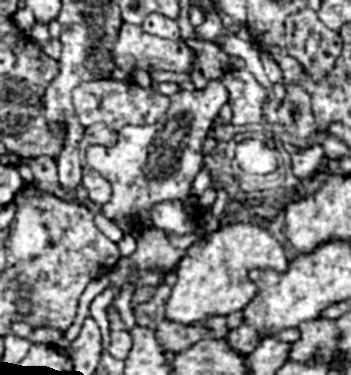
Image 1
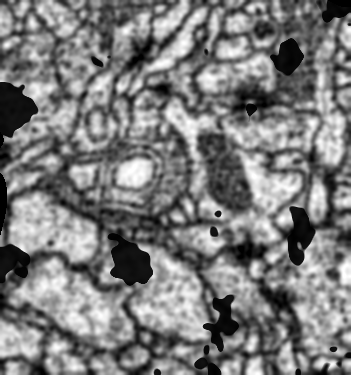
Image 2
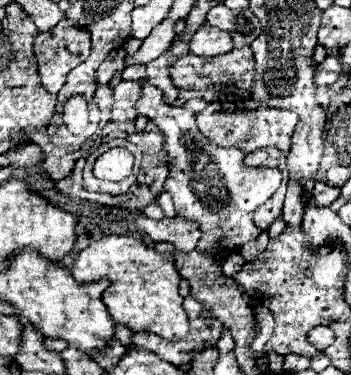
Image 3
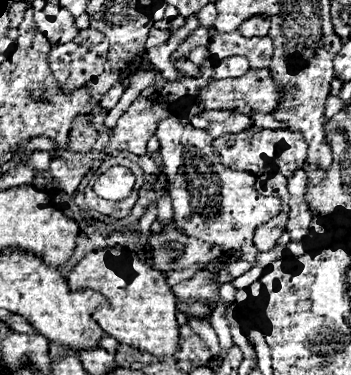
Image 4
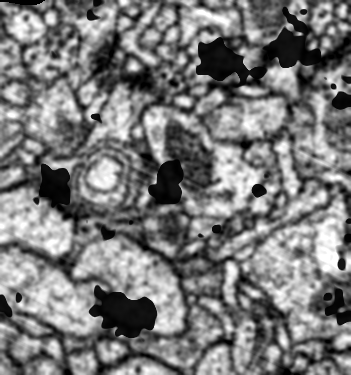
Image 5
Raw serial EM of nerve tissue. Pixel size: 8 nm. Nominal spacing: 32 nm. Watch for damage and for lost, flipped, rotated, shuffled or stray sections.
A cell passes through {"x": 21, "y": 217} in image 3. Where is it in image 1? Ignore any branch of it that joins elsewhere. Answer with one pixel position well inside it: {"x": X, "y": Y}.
{"x": 343, "y": 209}

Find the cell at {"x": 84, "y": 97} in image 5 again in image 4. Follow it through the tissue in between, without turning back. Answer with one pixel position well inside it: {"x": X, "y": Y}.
{"x": 110, "y": 99}

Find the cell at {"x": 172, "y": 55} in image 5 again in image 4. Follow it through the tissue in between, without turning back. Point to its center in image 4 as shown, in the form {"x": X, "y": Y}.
{"x": 187, "y": 68}

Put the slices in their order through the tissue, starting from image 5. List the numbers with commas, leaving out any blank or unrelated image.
5, 4, 1, 2, 3

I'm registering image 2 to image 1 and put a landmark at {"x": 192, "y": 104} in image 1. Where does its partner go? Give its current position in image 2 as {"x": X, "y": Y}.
{"x": 199, "y": 124}

